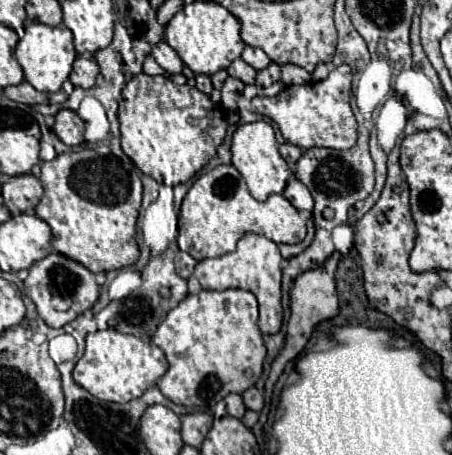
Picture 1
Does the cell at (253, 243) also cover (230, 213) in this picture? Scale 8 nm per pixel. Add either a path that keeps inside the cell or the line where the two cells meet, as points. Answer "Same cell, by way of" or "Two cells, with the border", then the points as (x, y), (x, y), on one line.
Two cells, with the border (197, 261), (234, 252), (240, 238), (244, 234), (249, 233), (266, 236), (266, 238), (273, 240), (278, 245)

